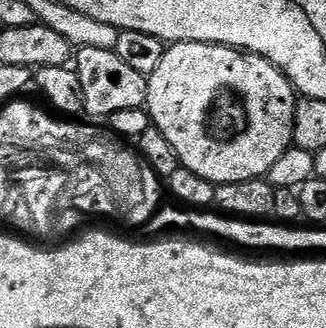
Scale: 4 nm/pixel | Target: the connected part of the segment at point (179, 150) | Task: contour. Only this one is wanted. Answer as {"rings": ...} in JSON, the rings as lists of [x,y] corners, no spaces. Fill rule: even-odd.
{"rings":[[[182,42],[181,44],[169,43],[162,54],[162,62],[154,69],[154,74],[148,76],[148,103],[146,111],[151,127],[162,130],[166,134],[166,142],[174,146],[174,154],[178,154],[180,166],[186,170],[194,170],[198,178],[206,178],[211,184],[229,184],[230,182],[246,182],[267,177],[270,166],[286,154],[288,148],[293,147],[292,135],[294,134],[294,106],[298,93],[291,82],[266,58],[253,52],[242,52],[239,48],[227,48],[225,44],[207,44],[206,42]]]}

